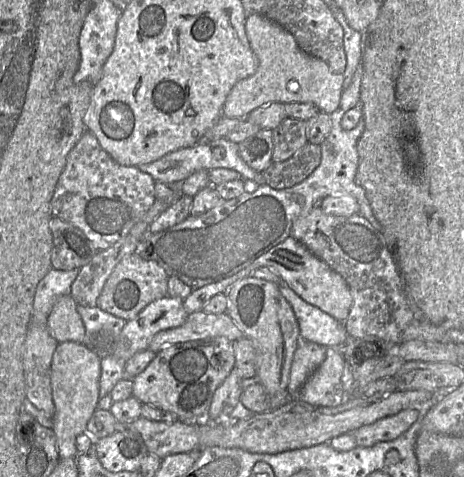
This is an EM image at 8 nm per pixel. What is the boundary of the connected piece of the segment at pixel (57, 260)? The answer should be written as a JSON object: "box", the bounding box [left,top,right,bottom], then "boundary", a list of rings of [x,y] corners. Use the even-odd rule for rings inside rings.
{"box":[50,217,99,269],"boundary":[[[59,217],[51,218],[50,229],[53,237],[52,267],[55,269],[80,269],[87,265],[99,251],[80,229]]]}

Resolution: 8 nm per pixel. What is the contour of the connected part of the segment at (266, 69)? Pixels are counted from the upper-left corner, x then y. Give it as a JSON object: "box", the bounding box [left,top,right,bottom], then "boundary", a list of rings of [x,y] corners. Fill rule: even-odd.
{"box":[222,15,344,119],"boundary":[[[247,15],[246,33],[251,48],[258,58],[258,69],[252,76],[234,85],[224,103],[222,117],[247,119],[254,109],[273,102],[313,103],[320,111],[329,115],[338,108],[344,90],[344,74],[334,72],[326,62],[303,51],[291,33],[264,16]]]}

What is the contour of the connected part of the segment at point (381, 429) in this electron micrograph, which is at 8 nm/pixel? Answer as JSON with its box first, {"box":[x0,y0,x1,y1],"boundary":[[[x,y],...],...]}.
{"box":[352,408,418,447],"boundary":[[[417,408],[405,409],[372,424],[361,426],[352,433],[357,446],[370,447],[379,442],[395,440],[412,426],[418,416]]]}

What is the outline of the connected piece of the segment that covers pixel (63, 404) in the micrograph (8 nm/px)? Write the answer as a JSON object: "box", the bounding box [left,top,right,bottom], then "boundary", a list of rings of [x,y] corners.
{"box":[51,341,101,459],"boundary":[[[73,341],[58,344],[51,364],[51,387],[55,414],[53,427],[60,459],[76,458],[77,437],[86,432],[88,421],[97,410],[100,399],[101,360],[84,343]]]}

